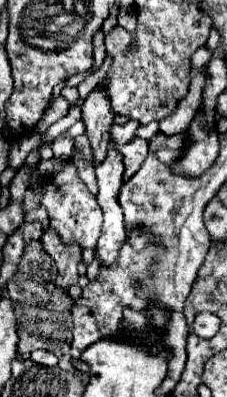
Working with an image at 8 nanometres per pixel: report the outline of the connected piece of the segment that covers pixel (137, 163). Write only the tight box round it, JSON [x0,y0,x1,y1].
[117,137,149,181]

